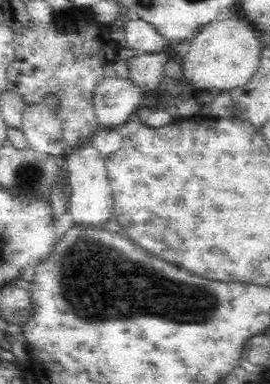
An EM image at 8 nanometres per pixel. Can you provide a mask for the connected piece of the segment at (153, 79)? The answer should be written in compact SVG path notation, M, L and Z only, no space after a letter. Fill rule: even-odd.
M169 46L167 51L159 54L142 53L128 60L130 77L134 77L146 87L155 88L163 78L163 62L175 57L178 57L178 53L173 46Z

